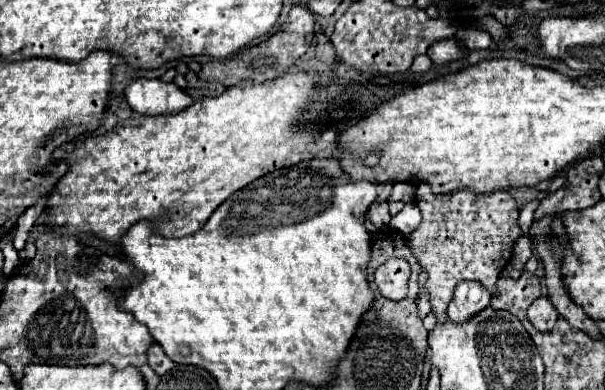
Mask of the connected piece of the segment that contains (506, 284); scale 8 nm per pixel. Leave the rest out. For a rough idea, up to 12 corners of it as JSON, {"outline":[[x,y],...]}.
{"outline":[[523,271],[518,280],[502,274],[494,310],[526,320],[541,294],[540,280]]}

